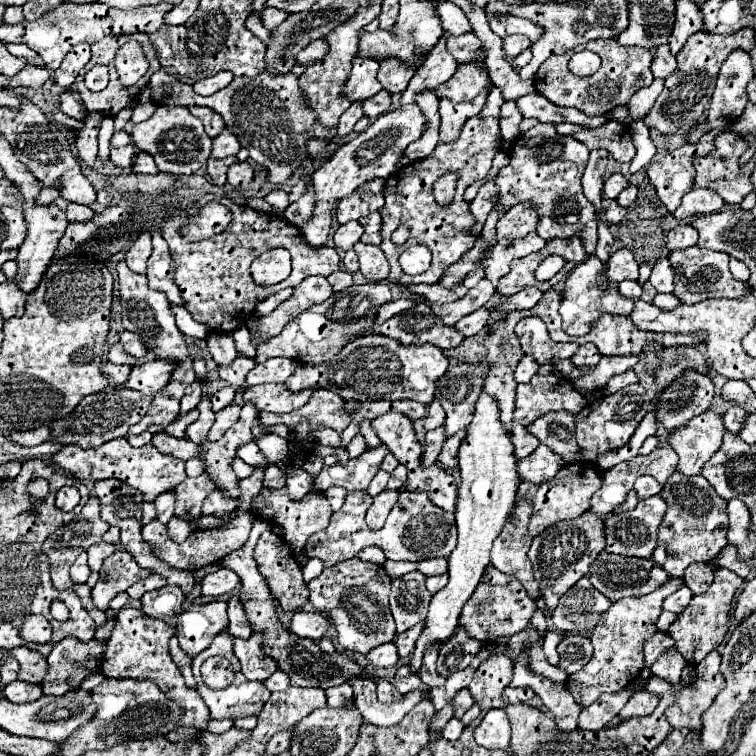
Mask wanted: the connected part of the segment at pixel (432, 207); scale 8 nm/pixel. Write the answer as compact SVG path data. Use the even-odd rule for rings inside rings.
M493 87L489 97L487 97L485 107L481 109L481 113L471 117L471 119L467 119L467 123L465 123L459 139L455 139L455 143L439 143L435 147L435 151L427 159L409 163L407 167L399 169L397 173L393 173L387 179L385 191L383 191L385 205L383 205L383 209L379 213L383 217L383 227L381 227L383 243L381 243L381 249L387 255L387 261L391 265L391 273L389 275L403 275L403 271L401 271L401 267L397 263L397 257L409 245L423 243L433 253L433 261L431 261L431 269L429 271L411 277L411 281L395 281L395 279L389 277L387 279L389 283L401 283L401 285L437 283L441 279L443 271L451 263L455 263L465 251L469 251L473 247L475 237L469 235L469 229L471 229L471 223L475 223L475 221L473 221L469 203L463 201L463 194L473 181L487 177L487 173L491 169L491 161L495 157L495 147L499 145L499 107L501 107L503 101L505 99L503 99L499 87ZM445 171L459 171L461 177L457 181L457 193L455 193L453 203L449 207L443 207L443 205L439 207L439 203L433 197L433 187L431 185ZM399 225L405 225L409 229L409 233L411 233L409 245L395 245L391 241L391 233Z

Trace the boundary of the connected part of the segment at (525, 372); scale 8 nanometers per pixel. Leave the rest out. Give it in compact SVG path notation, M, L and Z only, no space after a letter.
M523 355L523 359L519 361L519 365L515 369L515 381L527 383L537 373L537 369L539 369L539 365L535 363L535 359L531 359L531 355Z

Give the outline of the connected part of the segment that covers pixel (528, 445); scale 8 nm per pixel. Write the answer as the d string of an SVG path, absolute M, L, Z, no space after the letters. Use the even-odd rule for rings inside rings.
M513 423L511 427L511 441L515 445L515 457L527 457L531 451L535 451L535 447L539 445L539 439L535 435L531 435L521 423Z

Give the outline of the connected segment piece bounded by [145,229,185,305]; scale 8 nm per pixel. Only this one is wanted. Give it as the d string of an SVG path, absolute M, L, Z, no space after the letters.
M153 229L151 235L153 235L153 253L149 257L147 273L145 273L149 279L149 287L155 291L163 291L173 305L183 305L185 301L181 297L181 291L175 287L173 275L171 275L171 271L175 271L175 263L171 259L167 241L161 237L157 229Z

